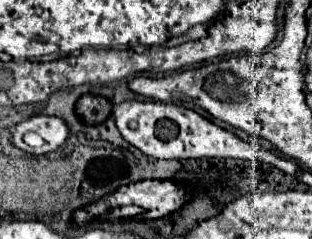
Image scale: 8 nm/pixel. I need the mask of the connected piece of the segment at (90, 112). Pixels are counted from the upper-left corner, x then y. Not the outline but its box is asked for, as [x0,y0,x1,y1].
[76,94,112,124]

